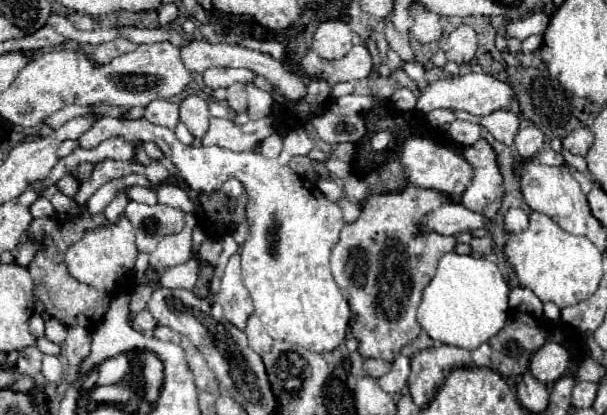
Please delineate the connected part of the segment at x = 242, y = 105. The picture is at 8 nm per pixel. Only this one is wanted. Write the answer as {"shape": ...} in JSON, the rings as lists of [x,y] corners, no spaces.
{"shape":[[[244,83],[230,85],[226,101],[228,101],[230,109],[234,109],[234,111],[246,111],[246,107],[248,107],[246,105],[248,103],[248,99],[246,99],[246,85]]]}

